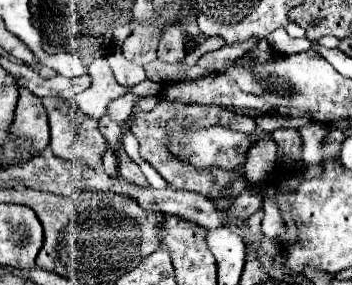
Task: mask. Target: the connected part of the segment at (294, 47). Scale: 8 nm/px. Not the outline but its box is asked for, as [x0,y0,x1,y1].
[268,27,312,53]

